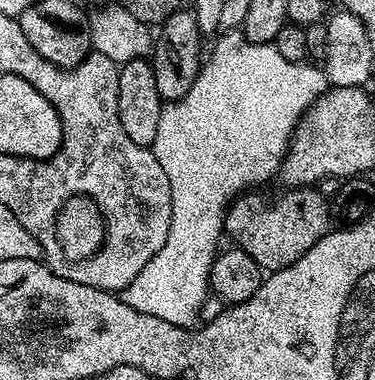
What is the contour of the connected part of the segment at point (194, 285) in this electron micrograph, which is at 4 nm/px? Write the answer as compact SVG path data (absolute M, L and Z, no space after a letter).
M225 31L217 39L218 41L213 45L213 54L210 57L208 54L204 58L201 70L197 72L195 83L191 83L191 91L187 91L187 95L180 101L166 104L162 108L159 115L159 131L155 131L155 139L151 146L155 159L159 159L159 167L163 167L163 171L171 183L171 231L167 231L167 243L163 243L159 255L155 255L155 259L151 259L147 263L147 267L143 267L143 271L139 271L139 275L135 275L133 282L119 293L123 303L127 303L128 307L133 307L135 311L178 323L193 323L196 317L198 319L202 316L205 300L211 293L210 273L213 261L219 254L217 240L223 237L225 212L229 210L229 206L233 204L238 195L244 194L250 187L261 187L257 185L271 180L272 177L274 180L278 176L281 161L285 158L285 152L289 150L289 142L293 139L293 130L297 128L301 117L309 110L313 100L321 96L327 88L327 78L316 64L283 59L283 55L279 55L276 44L257 45L253 41L248 41L244 32L241 31Z

